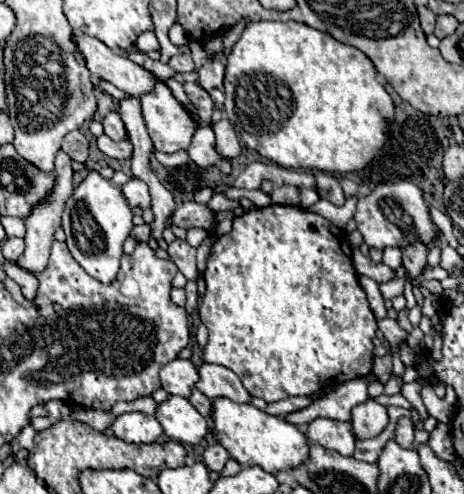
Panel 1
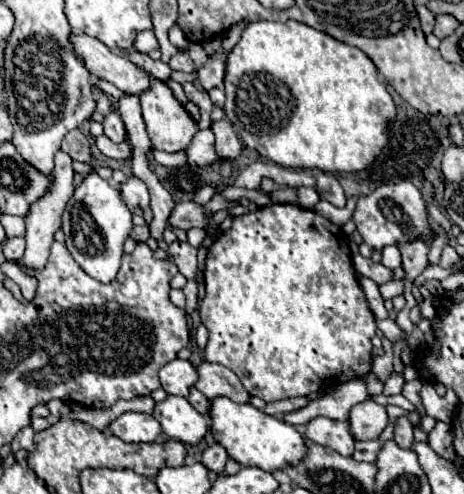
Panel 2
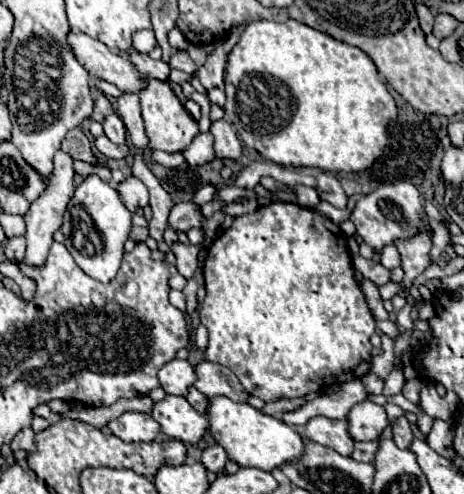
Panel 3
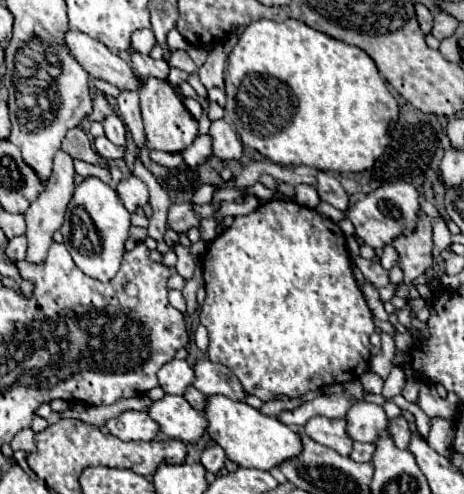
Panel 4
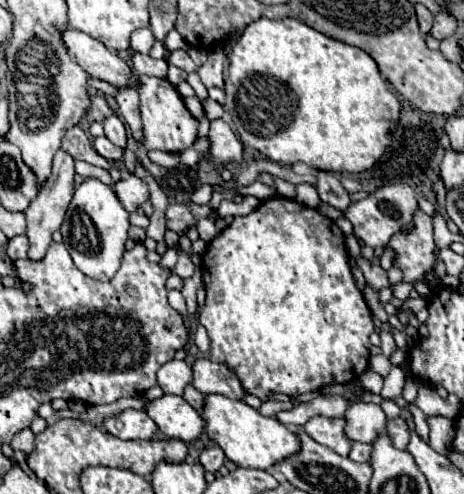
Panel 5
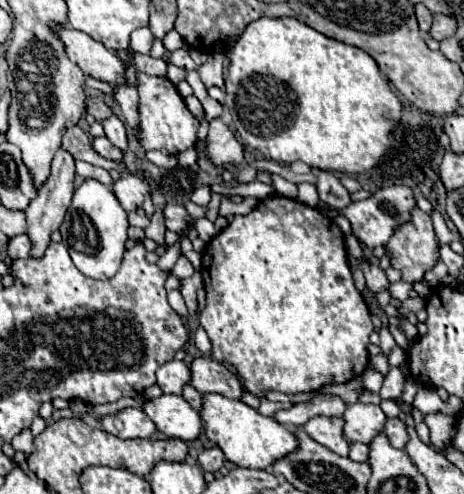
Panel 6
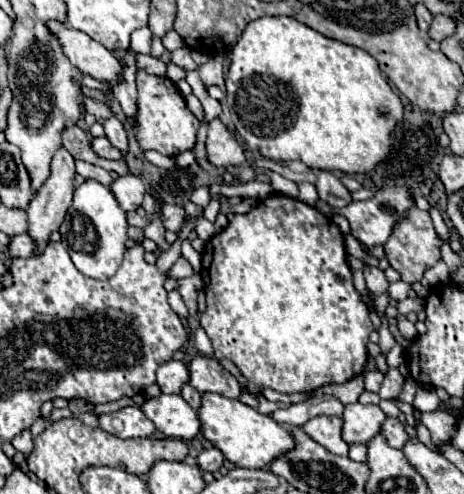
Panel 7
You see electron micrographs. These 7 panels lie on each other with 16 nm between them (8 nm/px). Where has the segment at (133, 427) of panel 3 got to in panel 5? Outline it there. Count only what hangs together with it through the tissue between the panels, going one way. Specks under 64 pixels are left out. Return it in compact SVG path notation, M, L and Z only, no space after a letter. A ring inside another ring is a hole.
M124 410L116 418L108 418L104 428L120 440L150 440L158 432L156 422L142 410Z

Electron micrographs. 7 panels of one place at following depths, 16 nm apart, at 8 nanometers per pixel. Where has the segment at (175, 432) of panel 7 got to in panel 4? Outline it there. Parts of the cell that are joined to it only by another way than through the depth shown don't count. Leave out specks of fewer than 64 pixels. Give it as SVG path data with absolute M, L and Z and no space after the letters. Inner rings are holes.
M166 394L162 400L150 406L148 414L160 424L160 430L168 438L182 440L184 444L198 442L208 426L208 420L196 412L184 396Z

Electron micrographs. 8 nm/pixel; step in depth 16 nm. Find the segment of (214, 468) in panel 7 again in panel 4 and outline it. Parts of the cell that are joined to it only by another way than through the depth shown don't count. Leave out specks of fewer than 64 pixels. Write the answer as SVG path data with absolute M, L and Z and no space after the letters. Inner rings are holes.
M214 444L214 446L210 446L210 448L206 448L206 450L202 452L200 462L204 464L204 468L206 468L208 472L218 474L218 472L224 468L224 462L226 462L226 452L224 452L218 444Z

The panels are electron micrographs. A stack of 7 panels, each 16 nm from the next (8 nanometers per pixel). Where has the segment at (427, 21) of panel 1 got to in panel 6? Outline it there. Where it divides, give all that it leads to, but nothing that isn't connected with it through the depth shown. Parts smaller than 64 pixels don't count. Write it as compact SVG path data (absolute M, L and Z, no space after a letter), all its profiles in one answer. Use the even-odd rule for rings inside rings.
M416 4L416 18L418 18L418 24L420 24L420 30L426 34L428 30L430 30L430 26L432 26L432 14L430 14L430 10L424 6L424 4Z

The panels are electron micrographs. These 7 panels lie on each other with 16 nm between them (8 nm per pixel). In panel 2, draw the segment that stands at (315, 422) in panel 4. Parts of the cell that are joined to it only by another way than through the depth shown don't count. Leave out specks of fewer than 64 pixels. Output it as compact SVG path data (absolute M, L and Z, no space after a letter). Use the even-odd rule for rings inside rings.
M314 418L306 426L306 438L320 446L332 448L342 456L352 456L354 452L354 436L350 434L350 424L330 418Z

